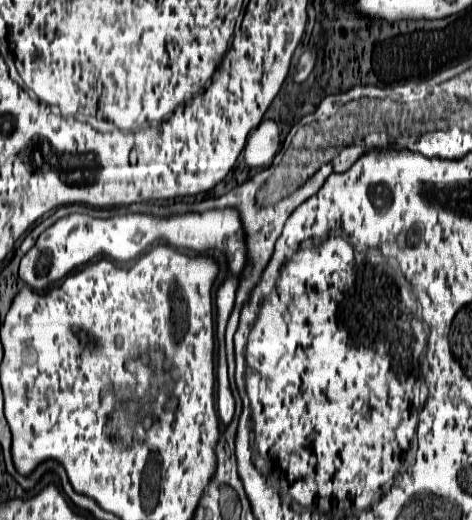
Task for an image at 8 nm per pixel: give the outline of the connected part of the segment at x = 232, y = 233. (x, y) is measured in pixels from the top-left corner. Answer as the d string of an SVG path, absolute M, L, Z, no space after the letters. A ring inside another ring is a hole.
M209 209L203 213L183 213L183 215L169 215L169 217L157 217L149 213L125 213L115 215L109 219L93 219L89 215L73 213L57 223L53 223L49 229L45 229L35 245L25 253L19 267L19 277L33 289L41 291L47 289L51 283L67 277L71 271L91 263L91 259L99 259L101 255L107 255L113 261L128 263L137 259L146 252L155 241L163 241L177 247L177 249L191 249L197 253L205 253L211 249L219 249L229 259L229 271L231 275L225 279L225 283L216 291L216 408L221 421L227 425L233 419L235 413L235 399L231 393L228 377L228 365L225 351L225 332L229 316L235 304L235 293L239 287L239 279L243 275L243 267L247 267L247 243L245 243L245 231L243 223L239 219L239 213L229 209Z

